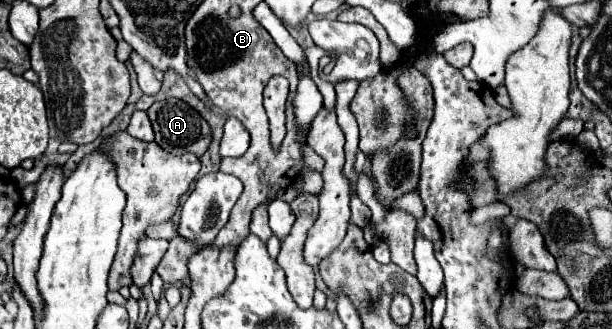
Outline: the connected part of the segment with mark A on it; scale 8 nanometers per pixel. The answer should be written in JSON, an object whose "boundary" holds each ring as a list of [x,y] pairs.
{"boundary":[[[165,98],[155,102],[149,110],[149,120],[153,124],[155,130],[155,142],[173,154],[183,154],[183,152],[193,152],[197,156],[201,156],[209,144],[211,144],[211,126],[207,124],[207,120],[195,110],[191,108],[187,102],[179,100],[179,98]]]}

